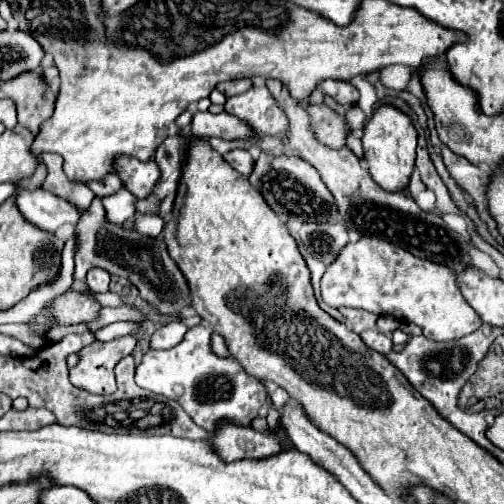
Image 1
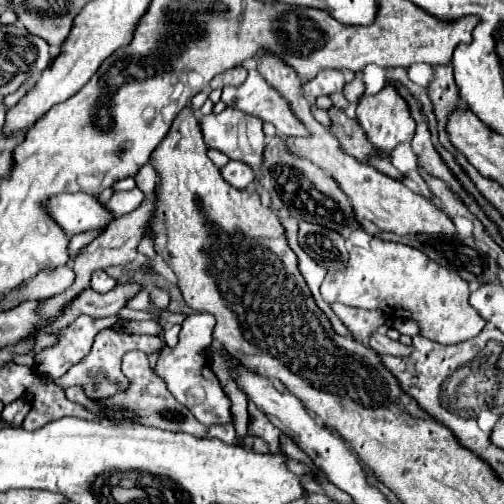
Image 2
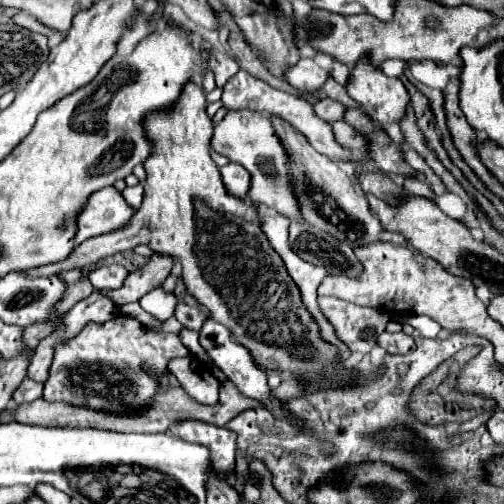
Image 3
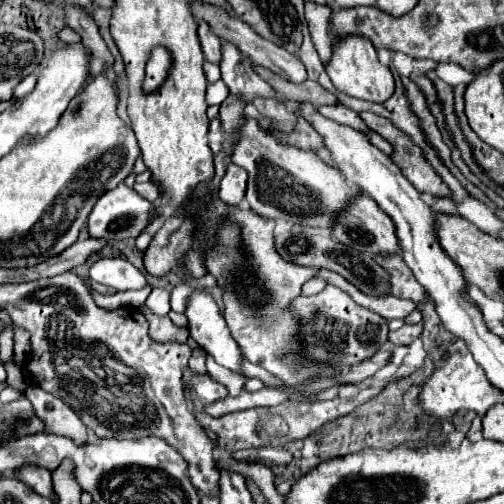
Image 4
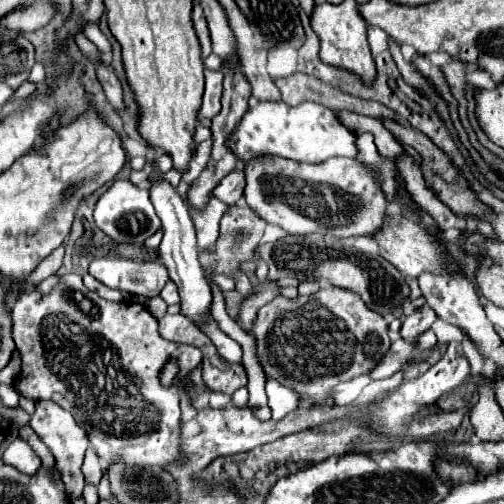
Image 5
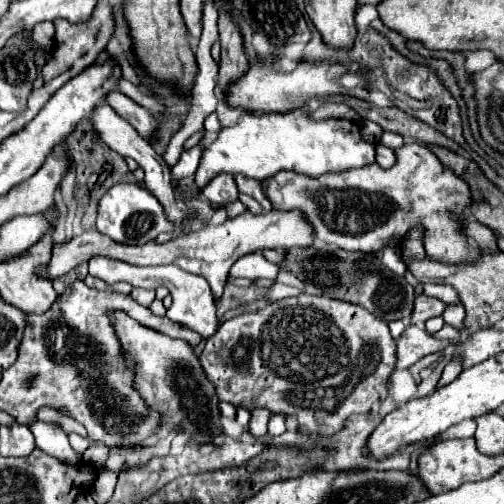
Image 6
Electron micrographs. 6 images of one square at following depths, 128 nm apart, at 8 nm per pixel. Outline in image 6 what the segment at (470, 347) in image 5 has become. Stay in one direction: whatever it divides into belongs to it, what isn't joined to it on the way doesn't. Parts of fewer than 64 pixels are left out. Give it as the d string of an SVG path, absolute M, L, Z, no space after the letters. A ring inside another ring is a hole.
M462 303L447 306L446 310L444 310L444 314L442 314L444 322L446 322L446 324L456 326L458 330L462 330L462 328L464 328L464 326L462 326L462 320L464 320L465 316L466 313Z

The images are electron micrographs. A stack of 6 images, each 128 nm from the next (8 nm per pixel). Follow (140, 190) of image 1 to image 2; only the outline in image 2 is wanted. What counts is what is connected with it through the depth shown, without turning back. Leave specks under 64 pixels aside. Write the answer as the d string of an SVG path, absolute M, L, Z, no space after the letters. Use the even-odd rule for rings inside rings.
M144 164L140 168L140 172L136 174L136 186L144 192L144 194L152 194L154 186L156 186L156 172L152 168L152 164Z

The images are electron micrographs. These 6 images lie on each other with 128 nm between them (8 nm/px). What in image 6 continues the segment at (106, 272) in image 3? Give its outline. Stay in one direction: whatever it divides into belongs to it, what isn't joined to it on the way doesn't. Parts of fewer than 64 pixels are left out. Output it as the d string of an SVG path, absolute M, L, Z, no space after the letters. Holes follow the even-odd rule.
M94 256L88 260L88 268L90 274L96 278L102 278L104 282L112 284L112 282L130 282L132 286L140 286L140 288L150 288L156 290L156 286L166 286L170 290L172 296L172 306L168 308L168 318L174 322L182 322L188 328L196 330L200 336L208 338L216 332L216 306L214 306L214 294L208 286L208 282L202 276L184 272L176 266L152 266L152 268L138 268L120 260L110 260L104 256Z

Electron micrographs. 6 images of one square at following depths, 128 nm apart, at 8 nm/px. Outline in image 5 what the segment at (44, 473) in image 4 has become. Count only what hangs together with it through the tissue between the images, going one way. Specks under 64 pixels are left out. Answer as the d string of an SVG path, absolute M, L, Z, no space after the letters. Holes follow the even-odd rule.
M16 438L6 450L4 450L4 462L12 464L16 468L20 468L22 472L36 472L40 468L40 458L36 456L36 452L30 448L30 444L26 444L26 440Z

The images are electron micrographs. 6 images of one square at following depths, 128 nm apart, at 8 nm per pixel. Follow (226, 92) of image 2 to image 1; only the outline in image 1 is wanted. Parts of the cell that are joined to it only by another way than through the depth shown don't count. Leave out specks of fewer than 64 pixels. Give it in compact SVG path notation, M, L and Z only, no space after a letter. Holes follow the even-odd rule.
M254 82L250 90L228 98L224 110L246 120L262 134L284 134L288 130L288 116L280 110L274 96L262 82Z

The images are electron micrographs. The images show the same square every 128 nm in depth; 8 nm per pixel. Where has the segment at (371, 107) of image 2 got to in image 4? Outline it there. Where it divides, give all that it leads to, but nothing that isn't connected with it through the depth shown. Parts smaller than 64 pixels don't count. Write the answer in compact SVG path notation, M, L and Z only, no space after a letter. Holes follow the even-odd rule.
M348 34L338 40L336 40L336 36L332 38L332 56L326 64L326 72L336 88L340 88L342 92L346 92L354 98L384 102L394 92L394 78L392 78L388 66L382 66L378 62L372 42L358 34Z

